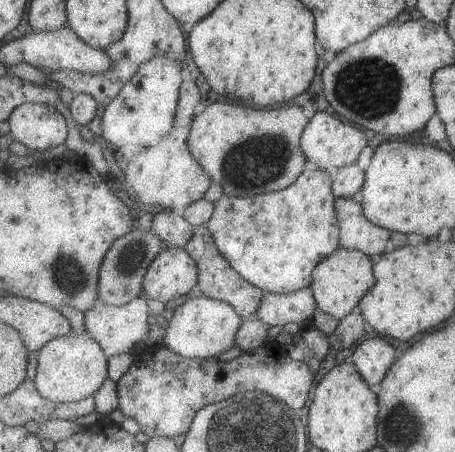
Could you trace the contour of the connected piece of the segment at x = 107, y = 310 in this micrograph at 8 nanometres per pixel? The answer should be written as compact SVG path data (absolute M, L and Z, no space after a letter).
M145 297L133 300L124 306L114 306L99 301L86 313L86 326L89 336L97 340L105 350L107 357L132 352L136 343L145 340L153 315L149 312L149 302Z

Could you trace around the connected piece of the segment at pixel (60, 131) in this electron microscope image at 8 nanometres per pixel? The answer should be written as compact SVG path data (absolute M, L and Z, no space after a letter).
M23 104L13 112L8 123L11 136L30 152L55 149L67 140L67 120L55 105Z

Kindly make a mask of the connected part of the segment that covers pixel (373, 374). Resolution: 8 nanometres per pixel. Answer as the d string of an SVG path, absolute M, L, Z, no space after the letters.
M379 336L359 343L349 359L371 388L378 388L395 365L397 350Z

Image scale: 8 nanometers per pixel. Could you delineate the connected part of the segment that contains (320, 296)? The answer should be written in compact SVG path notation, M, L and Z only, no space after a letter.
M340 248L315 268L312 288L318 309L341 321L360 307L362 299L375 284L377 282L371 258L366 253L354 249Z

